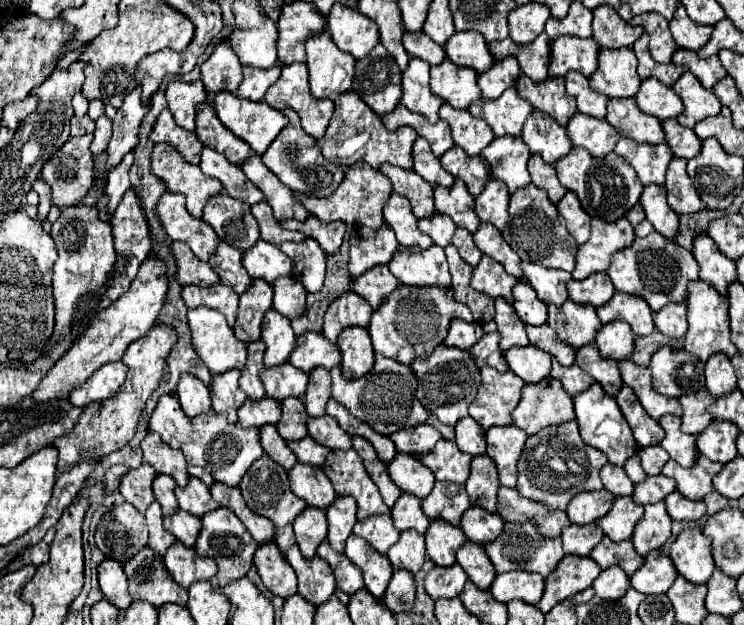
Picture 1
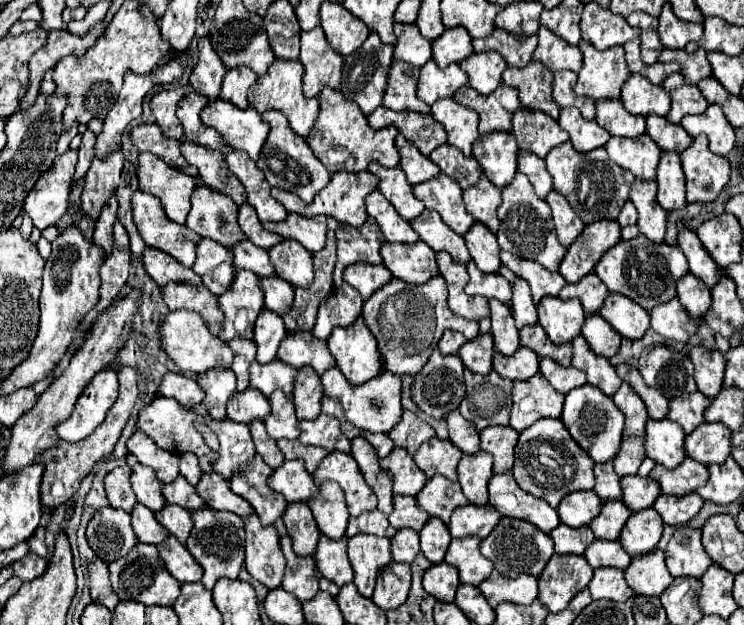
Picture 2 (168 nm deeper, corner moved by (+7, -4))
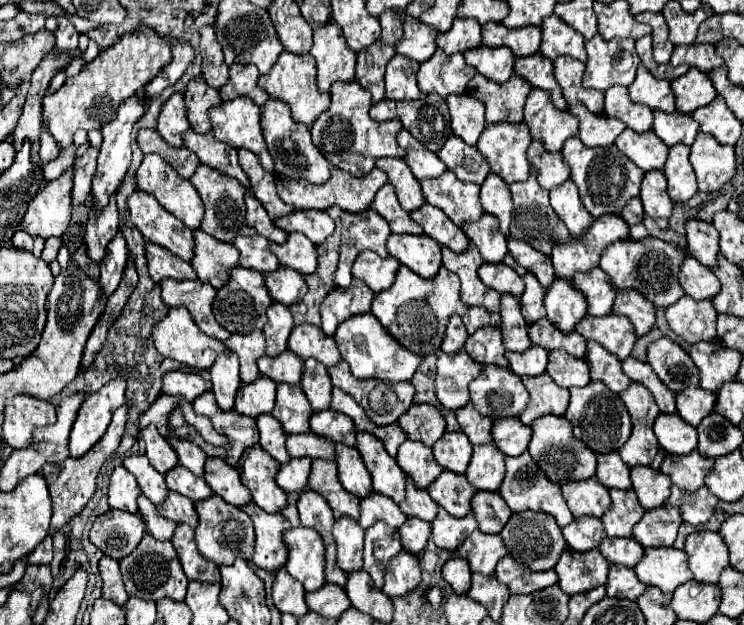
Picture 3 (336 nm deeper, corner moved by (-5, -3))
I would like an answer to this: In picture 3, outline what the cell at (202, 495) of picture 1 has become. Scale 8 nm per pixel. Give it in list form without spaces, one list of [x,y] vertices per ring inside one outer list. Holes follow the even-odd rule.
[[[176,466],[166,474],[166,484],[172,492],[178,492],[192,502],[200,502],[212,494],[210,486],[206,484],[204,478],[196,478],[190,470],[184,470],[184,466]]]

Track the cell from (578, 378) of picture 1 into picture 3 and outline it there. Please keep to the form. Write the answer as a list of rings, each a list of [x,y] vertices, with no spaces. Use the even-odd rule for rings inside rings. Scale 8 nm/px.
[[[566,350],[550,352],[550,362],[548,362],[546,372],[554,378],[556,384],[564,388],[586,386],[590,382],[590,370],[588,370],[586,360],[572,358]]]

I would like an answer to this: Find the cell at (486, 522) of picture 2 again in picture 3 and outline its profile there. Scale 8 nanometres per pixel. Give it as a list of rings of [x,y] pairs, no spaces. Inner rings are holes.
[[[478,492],[472,498],[472,512],[476,516],[478,530],[488,534],[500,534],[508,518],[512,516],[512,510],[508,508],[508,504],[502,500],[498,492],[496,494]]]

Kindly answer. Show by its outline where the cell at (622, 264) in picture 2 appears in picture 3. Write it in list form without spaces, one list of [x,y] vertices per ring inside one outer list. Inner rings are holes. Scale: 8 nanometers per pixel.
[[[648,236],[640,242],[636,240],[620,240],[610,244],[600,260],[600,268],[610,276],[612,284],[618,290],[638,290],[658,308],[668,308],[684,296],[684,290],[678,282],[680,266],[688,258],[688,252],[676,246],[674,242],[664,242],[660,238]]]

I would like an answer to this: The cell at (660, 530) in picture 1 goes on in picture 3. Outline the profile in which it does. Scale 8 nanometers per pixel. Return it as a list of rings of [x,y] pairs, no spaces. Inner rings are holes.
[[[660,506],[648,510],[642,520],[634,526],[634,540],[638,544],[660,548],[672,546],[680,526],[680,512],[672,506]]]

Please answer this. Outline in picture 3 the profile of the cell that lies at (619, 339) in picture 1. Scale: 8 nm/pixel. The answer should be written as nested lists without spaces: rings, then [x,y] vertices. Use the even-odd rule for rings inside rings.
[[[586,316],[578,326],[576,332],[584,336],[586,340],[594,340],[602,344],[610,354],[618,356],[620,360],[630,356],[630,350],[636,342],[636,334],[632,330],[632,322],[624,316],[604,316],[604,318],[592,318]]]

